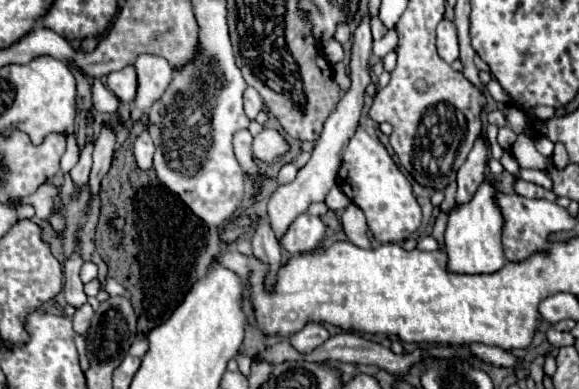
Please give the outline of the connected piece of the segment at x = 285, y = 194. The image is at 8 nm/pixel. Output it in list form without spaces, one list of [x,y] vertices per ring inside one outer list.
[[[365,18],[361,22],[361,26],[355,30],[355,36],[353,36],[353,50],[351,50],[351,66],[349,66],[349,76],[351,76],[351,88],[347,90],[347,94],[339,100],[335,112],[327,118],[325,126],[323,126],[323,132],[319,136],[319,140],[315,142],[315,150],[311,154],[311,160],[297,172],[297,178],[289,184],[283,184],[279,186],[271,200],[269,200],[269,206],[267,206],[267,220],[269,220],[269,226],[273,228],[277,240],[283,238],[283,234],[287,232],[287,228],[291,226],[291,222],[299,216],[299,214],[305,214],[309,204],[313,202],[323,202],[327,192],[331,190],[331,186],[335,186],[337,182],[337,172],[339,172],[339,166],[341,166],[341,154],[345,152],[351,136],[355,134],[357,130],[357,124],[359,124],[359,116],[361,116],[361,108],[363,108],[363,94],[365,94],[365,88],[367,84],[371,82],[371,76],[367,72],[367,62],[369,62],[369,54],[371,54],[371,44],[373,44],[373,38],[371,38],[371,28],[369,28],[369,18]]]

